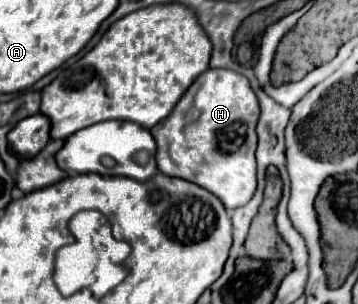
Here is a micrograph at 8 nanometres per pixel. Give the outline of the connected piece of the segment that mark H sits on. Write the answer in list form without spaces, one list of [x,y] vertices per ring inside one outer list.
[[[208,69],[204,71],[184,93],[184,97],[178,101],[174,111],[162,119],[154,129],[152,135],[158,143],[158,169],[164,175],[190,179],[192,183],[200,183],[200,187],[212,191],[224,207],[236,209],[248,203],[256,191],[256,123],[260,117],[258,97],[252,91],[248,79],[236,71],[230,69]]]

